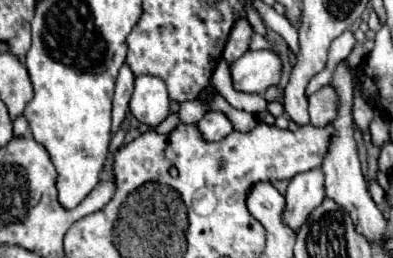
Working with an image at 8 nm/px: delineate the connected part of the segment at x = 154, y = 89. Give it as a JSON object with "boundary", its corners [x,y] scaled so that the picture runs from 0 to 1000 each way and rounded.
{"boundary":[[[349,295],[328,419],[354,473],[379,481],[384,496],[405,488],[430,442],[430,372],[415,310],[384,295]]]}

